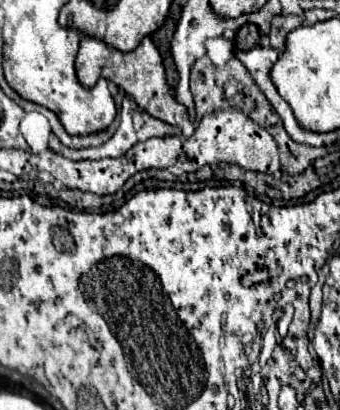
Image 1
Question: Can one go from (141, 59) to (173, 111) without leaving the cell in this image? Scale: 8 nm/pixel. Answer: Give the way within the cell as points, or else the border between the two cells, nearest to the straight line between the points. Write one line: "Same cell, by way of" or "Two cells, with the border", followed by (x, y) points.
Same cell, by way of (151, 67), (157, 77)

